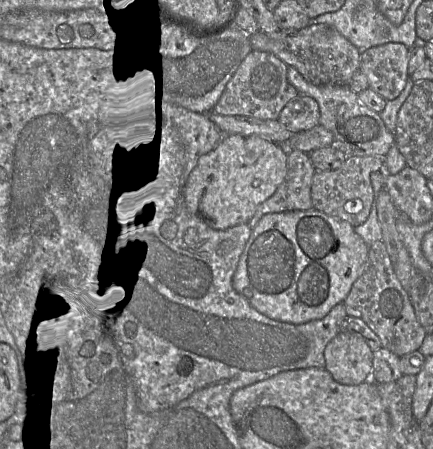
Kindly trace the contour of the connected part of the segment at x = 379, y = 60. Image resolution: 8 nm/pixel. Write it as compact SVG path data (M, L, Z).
M386 43L360 54L359 70L366 76L370 89L386 101L396 99L405 88L409 48L402 43Z

